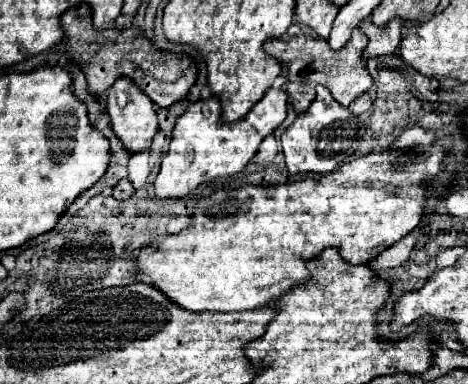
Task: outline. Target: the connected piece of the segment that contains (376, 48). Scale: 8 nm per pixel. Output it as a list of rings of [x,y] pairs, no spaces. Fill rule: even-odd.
[[[392,20],[384,30],[374,28],[370,22],[362,22],[364,34],[368,36],[368,46],[364,48],[364,58],[376,58],[382,54],[394,54],[400,44],[400,20]]]

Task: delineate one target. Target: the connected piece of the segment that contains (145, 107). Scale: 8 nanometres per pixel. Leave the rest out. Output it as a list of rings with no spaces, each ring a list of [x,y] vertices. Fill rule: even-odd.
[[[126,78],[116,80],[116,84],[106,92],[106,112],[110,114],[110,126],[112,126],[114,134],[124,144],[124,148],[132,154],[148,148],[152,138],[158,132],[156,108],[152,104],[152,100],[142,90],[134,88],[134,84],[130,84],[130,80],[126,80]],[[116,94],[122,94],[122,98],[120,96],[116,98]]]

